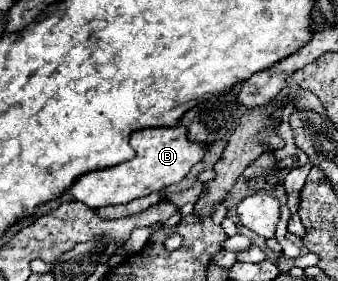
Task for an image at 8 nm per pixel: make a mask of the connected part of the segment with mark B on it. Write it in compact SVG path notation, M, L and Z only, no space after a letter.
M162 126L162 128L136 130L132 132L132 148L136 150L136 156L132 160L78 176L68 188L68 194L72 194L74 200L88 204L90 208L126 204L126 202L132 202L134 198L160 192L166 186L180 182L190 172L190 168L198 160L202 160L206 152L206 146L190 142L186 138L184 126L168 126L168 128Z

